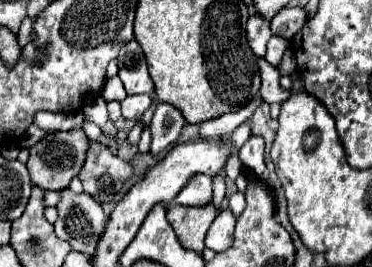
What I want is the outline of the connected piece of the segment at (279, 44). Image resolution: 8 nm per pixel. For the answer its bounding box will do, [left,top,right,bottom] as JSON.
[265,36,289,66]

